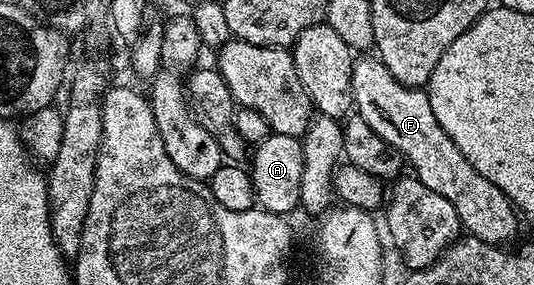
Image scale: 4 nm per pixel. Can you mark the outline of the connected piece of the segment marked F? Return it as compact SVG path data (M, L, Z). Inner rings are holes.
M363 54L351 65L351 102L358 116L365 118L380 138L385 138L389 146L398 150L409 168L411 164L410 171L415 179L452 204L466 235L500 246L512 243L517 217L515 205L504 192L493 186L493 182L489 182L489 178L481 178L481 174L469 166L453 138L441 130L437 114L433 114L433 106L423 88L410 88L397 82L397 78L393 78L374 55Z

